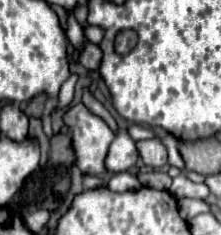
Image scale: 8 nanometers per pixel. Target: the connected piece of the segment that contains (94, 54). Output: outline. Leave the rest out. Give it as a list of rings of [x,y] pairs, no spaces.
[[[84,41],[82,51],[80,51],[80,65],[84,65],[90,71],[96,71],[98,65],[100,65],[100,59],[102,59],[100,47],[90,43],[90,41]]]

